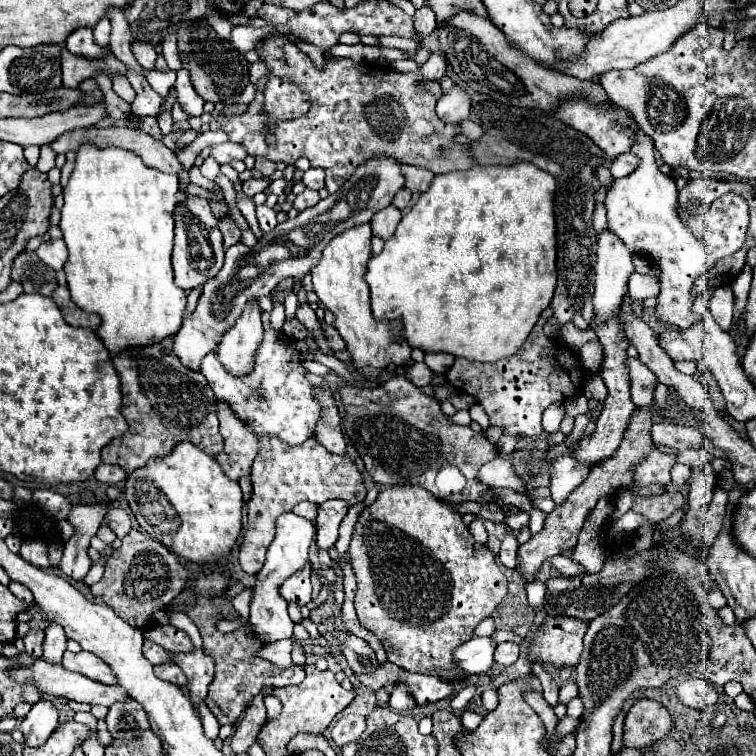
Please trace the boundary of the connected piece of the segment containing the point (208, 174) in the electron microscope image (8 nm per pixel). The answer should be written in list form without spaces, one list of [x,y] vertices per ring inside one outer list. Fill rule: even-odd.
[[[208,157],[202,164],[202,173],[204,177],[214,181],[221,173],[220,166],[212,157]]]

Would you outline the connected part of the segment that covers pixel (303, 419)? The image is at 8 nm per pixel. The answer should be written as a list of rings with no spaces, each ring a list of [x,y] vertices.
[[[262,313],[264,323],[264,341],[256,353],[254,371],[246,377],[232,377],[226,369],[222,369],[218,357],[212,353],[202,361],[202,375],[208,379],[218,399],[224,399],[236,415],[256,433],[256,435],[276,435],[288,445],[300,445],[308,437],[312,437],[320,405],[312,395],[312,385],[304,377],[306,369],[300,361],[300,353],[294,349],[294,343],[282,339],[270,327],[270,313]]]

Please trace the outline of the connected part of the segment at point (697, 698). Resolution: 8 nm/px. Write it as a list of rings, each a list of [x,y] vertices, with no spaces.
[[[686,679],[686,681],[680,681],[676,685],[676,695],[678,695],[678,699],[684,705],[694,707],[698,711],[708,709],[710,705],[714,705],[718,701],[716,689],[706,679]]]

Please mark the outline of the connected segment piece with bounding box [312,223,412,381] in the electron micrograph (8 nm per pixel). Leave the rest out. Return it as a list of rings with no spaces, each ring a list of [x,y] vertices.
[[[370,223],[358,225],[336,235],[324,249],[320,263],[312,269],[312,283],[318,299],[322,305],[336,317],[334,327],[338,329],[340,337],[346,343],[346,351],[352,357],[352,367],[362,373],[368,381],[378,381],[380,373],[392,363],[396,367],[404,367],[410,361],[410,345],[402,341],[394,341],[394,327],[392,323],[376,321],[370,309],[370,289],[364,281],[368,259],[372,257],[370,251],[370,237],[372,229]]]

